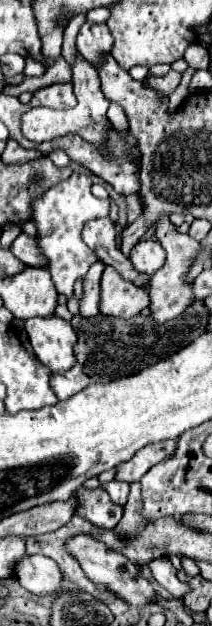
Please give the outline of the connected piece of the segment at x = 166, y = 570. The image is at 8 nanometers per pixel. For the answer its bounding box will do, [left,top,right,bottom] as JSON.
[149,559,191,599]

